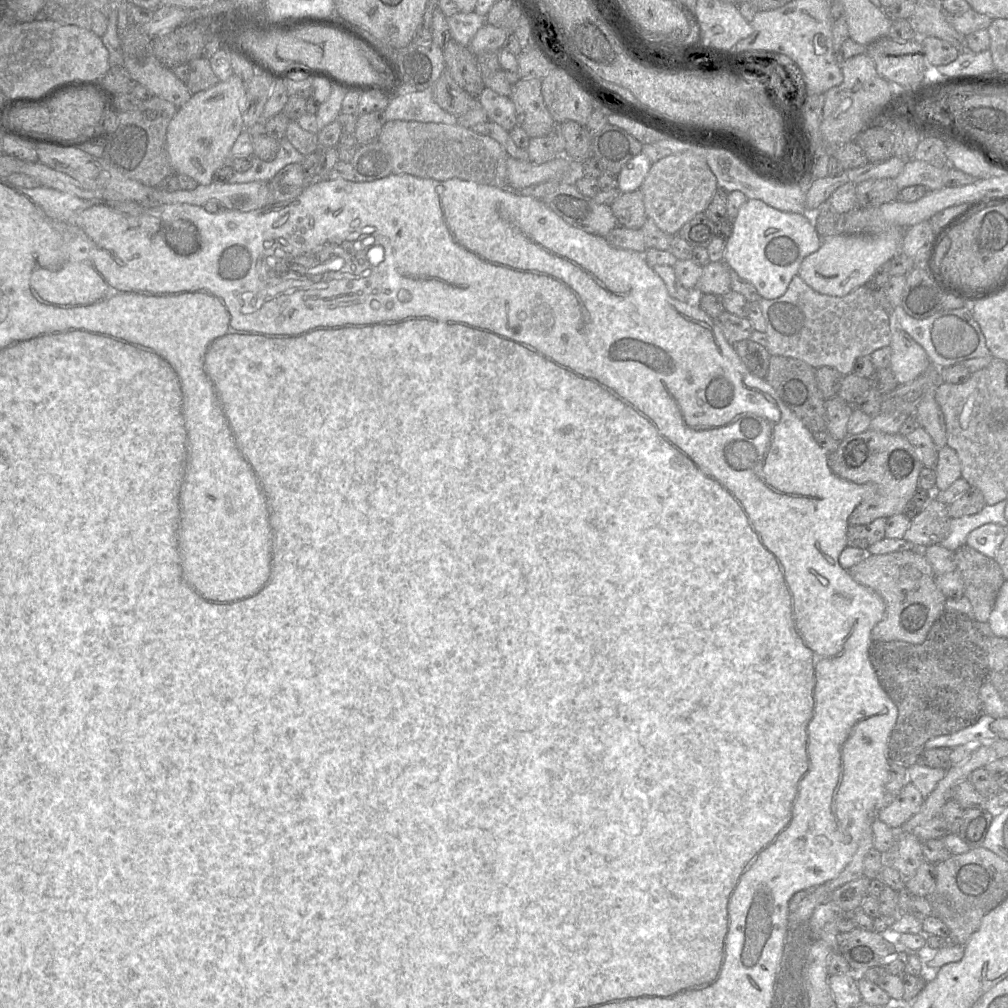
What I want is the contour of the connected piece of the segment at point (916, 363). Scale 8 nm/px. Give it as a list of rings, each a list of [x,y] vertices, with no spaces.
[[[893,325],[889,368],[898,384],[906,384],[926,371],[931,365],[925,350],[899,325]]]

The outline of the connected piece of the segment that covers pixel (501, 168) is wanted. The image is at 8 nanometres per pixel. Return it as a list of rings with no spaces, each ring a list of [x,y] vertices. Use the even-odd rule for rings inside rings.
[[[393,120],[386,121],[377,141],[383,145],[390,156],[392,174],[410,174],[438,181],[457,178],[483,185],[508,187],[508,154],[505,149],[494,139],[480,135],[471,128],[465,128],[459,124]]]

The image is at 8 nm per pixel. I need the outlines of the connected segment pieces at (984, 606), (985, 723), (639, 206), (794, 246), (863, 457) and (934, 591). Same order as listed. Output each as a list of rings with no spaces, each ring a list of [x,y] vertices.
[[[967,544],[955,551],[955,561],[974,619],[987,622],[1005,581],[999,565],[993,558],[981,554]]]
[[[983,714],[972,726],[953,734],[940,736],[928,741],[925,744],[925,749],[953,749],[958,746],[979,746],[982,744],[990,744],[995,739],[998,739],[991,730],[991,723],[993,720],[994,718]]]
[[[640,190],[622,192],[610,206],[619,226],[640,230],[647,216]]]
[[[748,199],[733,220],[722,261],[750,282],[762,298],[775,299],[786,292],[804,258],[817,251],[821,243],[813,214],[783,212],[761,200]]]
[[[871,429],[859,434],[847,434],[840,442],[835,451],[828,454],[828,465],[831,471],[838,477],[863,485],[873,483],[876,487],[874,496],[862,502],[853,510],[848,517],[849,525],[863,525],[874,521],[877,518],[888,518],[895,514],[904,513],[907,504],[910,502],[918,488],[918,477],[923,468],[922,461],[916,449],[902,435],[887,434]]]
[[[921,549],[904,550],[887,554],[870,554],[848,570],[852,578],[878,593],[885,603],[885,615],[872,629],[872,639],[903,641],[921,644],[925,641],[934,621],[945,610],[946,597],[936,585],[936,575]]]

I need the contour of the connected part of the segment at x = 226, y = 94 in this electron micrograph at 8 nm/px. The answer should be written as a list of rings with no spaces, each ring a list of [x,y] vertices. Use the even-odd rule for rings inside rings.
[[[235,74],[193,94],[186,104],[179,107],[166,135],[167,152],[174,174],[186,174],[201,185],[212,183],[214,173],[230,160],[230,150],[244,130],[244,108],[245,83]]]

